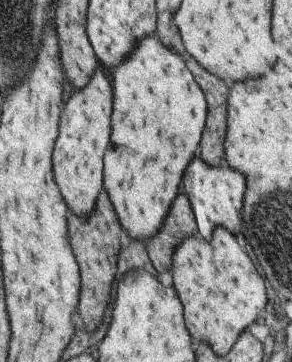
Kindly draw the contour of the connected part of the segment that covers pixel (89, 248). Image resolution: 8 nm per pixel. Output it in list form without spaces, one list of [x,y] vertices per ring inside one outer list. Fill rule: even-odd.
[[[105,190],[101,191],[101,195],[97,197],[97,207],[89,219],[77,219],[75,215],[69,215],[67,221],[69,221],[67,231],[69,231],[71,251],[75,255],[75,261],[79,259],[77,265],[79,265],[79,273],[81,273],[81,291],[79,291],[77,313],[81,317],[83,327],[91,333],[101,323],[105,305],[109,299],[111,283],[115,277],[115,263],[117,263],[117,255],[121,250],[121,241],[119,241],[121,226],[113,213],[113,206],[105,195]],[[81,227],[85,227],[85,231],[81,231]]]

